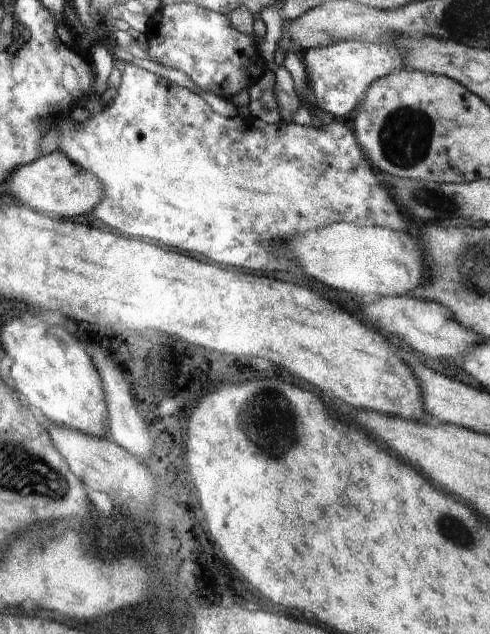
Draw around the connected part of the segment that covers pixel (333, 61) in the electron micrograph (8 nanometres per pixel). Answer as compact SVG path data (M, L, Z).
M338 41L325 47L312 47L304 56L308 89L314 92L318 106L336 118L356 110L376 79L394 74L406 67L405 54L392 44L372 44L362 41Z

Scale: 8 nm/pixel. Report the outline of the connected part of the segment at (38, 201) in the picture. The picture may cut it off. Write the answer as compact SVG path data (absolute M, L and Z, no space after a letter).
M62 152L44 154L38 160L17 169L15 174L10 180L10 186L16 198L38 212L48 212L58 218L74 218L78 214L88 214L103 196L100 180L74 164Z

